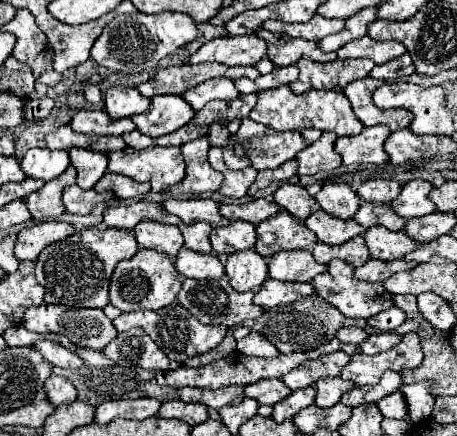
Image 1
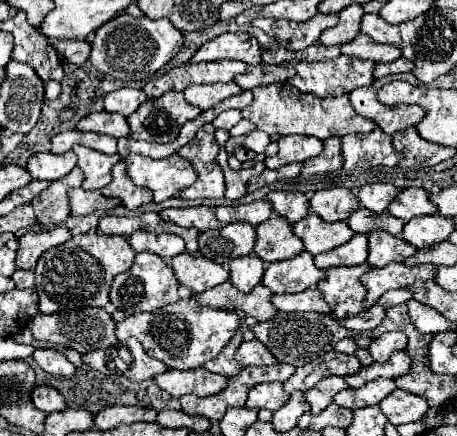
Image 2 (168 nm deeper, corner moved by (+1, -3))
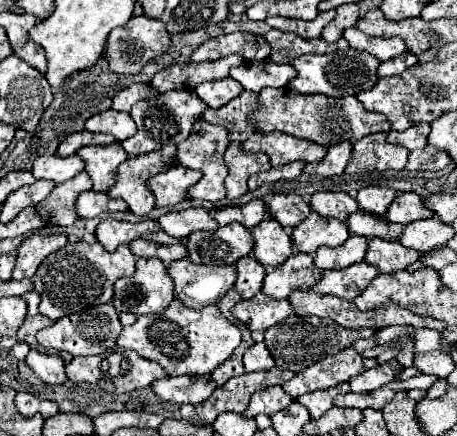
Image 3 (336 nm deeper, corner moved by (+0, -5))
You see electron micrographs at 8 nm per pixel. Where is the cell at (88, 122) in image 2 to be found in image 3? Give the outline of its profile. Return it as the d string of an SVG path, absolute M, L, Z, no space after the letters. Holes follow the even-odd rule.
M105 110L95 116L91 116L85 124L89 132L103 132L115 136L119 142L133 136L137 132L135 122L127 112L117 112L117 110Z

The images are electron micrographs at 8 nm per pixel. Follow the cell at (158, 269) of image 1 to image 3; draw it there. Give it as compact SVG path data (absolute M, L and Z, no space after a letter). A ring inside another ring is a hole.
M139 258L135 274L115 282L113 304L117 312L153 314L163 312L173 298L173 284L165 264L157 258Z

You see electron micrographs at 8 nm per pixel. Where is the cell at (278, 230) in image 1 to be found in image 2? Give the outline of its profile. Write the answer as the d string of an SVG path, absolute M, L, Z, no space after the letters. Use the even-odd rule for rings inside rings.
M278 216L270 218L256 226L256 244L254 252L264 262L276 262L276 260L288 260L298 256L304 250L302 240L294 234L292 224Z

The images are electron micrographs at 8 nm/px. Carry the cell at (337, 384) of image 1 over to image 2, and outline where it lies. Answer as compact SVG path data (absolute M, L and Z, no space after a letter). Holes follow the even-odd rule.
M330 376L330 378L324 378L322 382L318 382L318 386L310 388L304 396L306 400L310 402L312 406L312 412L314 414L320 414L322 410L326 410L330 404L332 404L332 398L340 392L340 390L346 390L348 384L344 382L344 378L340 376Z

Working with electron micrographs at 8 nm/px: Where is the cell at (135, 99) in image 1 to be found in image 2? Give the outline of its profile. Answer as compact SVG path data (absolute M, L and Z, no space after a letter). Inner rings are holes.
M122 88L122 90L110 92L110 94L104 96L104 110L106 112L118 112L118 114L130 116L146 100L148 100L148 96L142 90Z

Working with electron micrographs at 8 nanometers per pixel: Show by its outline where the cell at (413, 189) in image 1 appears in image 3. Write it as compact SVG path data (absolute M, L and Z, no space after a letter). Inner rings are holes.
M405 192L395 198L395 204L387 210L387 220L395 224L409 224L421 218L435 218L435 214L423 206L423 200L415 192Z

